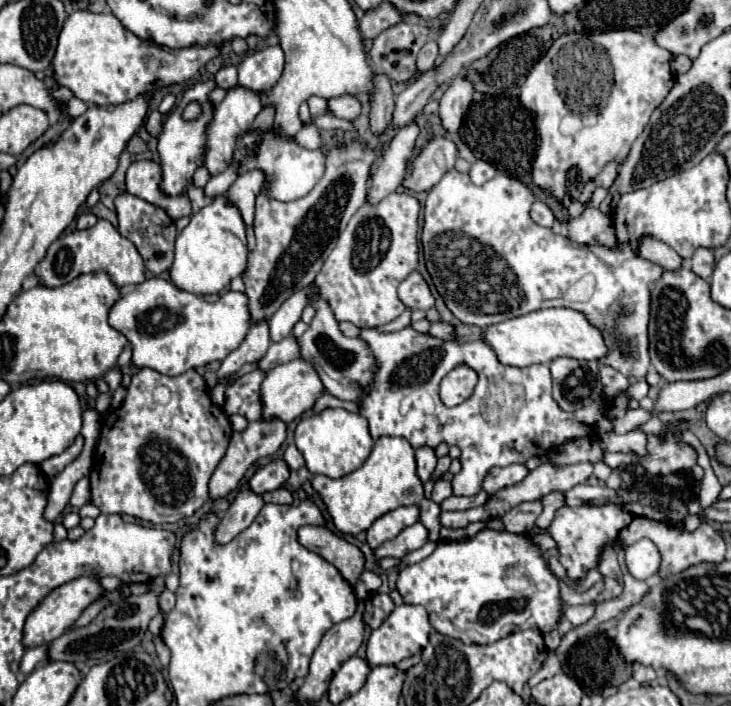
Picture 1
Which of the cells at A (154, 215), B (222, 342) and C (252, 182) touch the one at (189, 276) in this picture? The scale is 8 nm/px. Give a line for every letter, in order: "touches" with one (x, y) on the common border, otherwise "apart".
A: touches (173, 251)
B: touches (185, 290)
C: touches (237, 208)

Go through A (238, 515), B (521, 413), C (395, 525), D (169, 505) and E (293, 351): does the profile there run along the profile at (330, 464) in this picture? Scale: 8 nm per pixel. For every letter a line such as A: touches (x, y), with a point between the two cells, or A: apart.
A: apart
B: touches (368, 425)
C: apart
D: apart
E: apart

